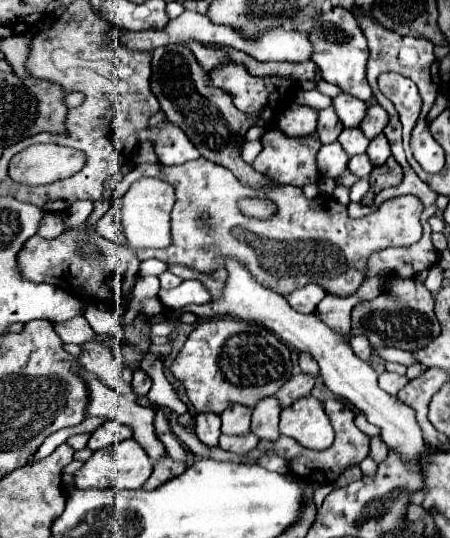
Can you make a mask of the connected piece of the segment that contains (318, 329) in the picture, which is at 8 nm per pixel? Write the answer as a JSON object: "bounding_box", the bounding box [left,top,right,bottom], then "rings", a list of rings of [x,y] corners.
{"bounding_box":[188,261,424,459],"rings":[[[228,261],[226,269],[228,269],[230,277],[226,281],[228,285],[224,287],[222,299],[210,301],[206,305],[190,305],[188,311],[192,311],[198,317],[224,317],[224,315],[228,315],[228,317],[242,319],[242,321],[262,323],[276,337],[280,337],[286,345],[290,345],[298,351],[310,353],[320,365],[320,375],[322,375],[326,387],[334,395],[342,397],[344,401],[352,403],[358,411],[362,411],[370,423],[378,425],[382,429],[380,437],[390,449],[396,449],[404,459],[424,453],[422,431],[416,425],[414,411],[378,387],[378,373],[366,361],[362,361],[354,355],[354,351],[346,339],[342,339],[338,333],[332,333],[332,329],[328,329],[328,325],[324,325],[324,321],[320,321],[316,315],[304,315],[304,313],[294,311],[282,295],[262,287],[246,271],[246,267],[242,263]]]}

